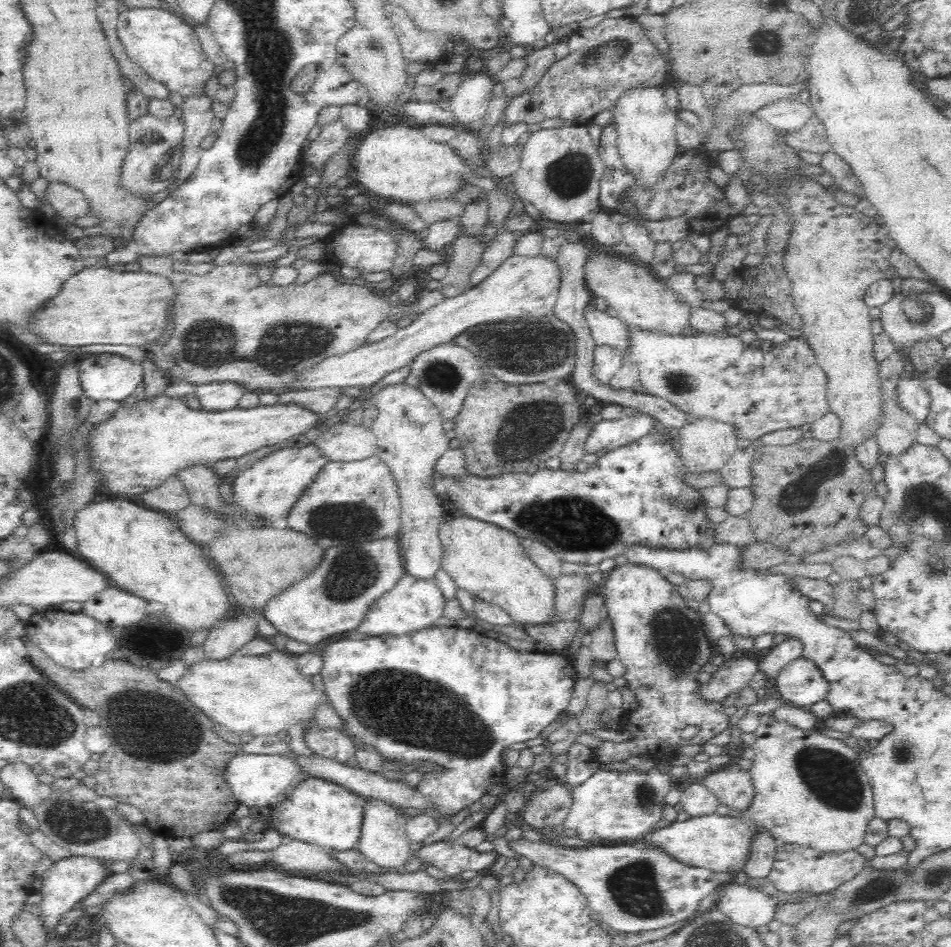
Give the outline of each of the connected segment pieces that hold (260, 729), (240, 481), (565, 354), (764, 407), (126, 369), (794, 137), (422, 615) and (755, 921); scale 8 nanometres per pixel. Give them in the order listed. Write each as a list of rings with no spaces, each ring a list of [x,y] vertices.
[[[282,652],[262,656],[236,653],[224,662],[203,660],[196,663],[177,685],[194,706],[212,718],[214,724],[222,724],[230,735],[283,736],[290,728],[290,716],[297,714],[298,722],[306,730],[312,726],[318,707],[331,704],[323,683],[314,683],[308,676],[302,676],[296,666],[296,658]]]
[[[314,443],[304,447],[276,450],[270,456],[250,466],[248,470],[241,472],[232,483],[234,504],[238,505],[243,513],[252,514],[264,522],[270,520],[267,526],[284,526],[290,512],[294,510],[294,505],[300,502],[308,486],[330,462],[332,460],[326,457],[322,449],[316,447]]]
[[[552,312],[544,316],[518,316],[514,319],[504,318],[499,321],[482,322],[462,330],[454,336],[452,343],[472,351],[482,364],[487,367],[487,374],[507,385],[527,385],[568,380],[573,376],[577,359],[576,335],[574,331]]]
[[[640,329],[631,330],[629,354],[627,356],[638,365],[639,380],[646,394],[652,394],[655,397],[664,398],[677,406],[685,413],[692,414],[695,418],[713,418],[714,420],[721,420],[734,426],[737,437],[739,439],[754,441],[761,436],[776,432],[777,430],[784,430],[787,428],[798,428],[804,424],[812,424],[819,418],[822,418],[829,411],[829,404],[827,401],[827,376],[826,373],[818,366],[815,359],[815,354],[810,348],[808,341],[803,338],[791,337],[788,342],[781,345],[774,345],[772,349],[764,353],[752,345],[744,345],[737,336],[730,335],[728,331],[720,331],[712,334],[699,333],[698,336],[687,335],[660,335],[652,331],[640,331]]]
[[[116,354],[89,355],[77,360],[84,394],[94,400],[121,402],[144,380],[141,363]]]
[[[813,117],[808,120],[808,124],[795,133],[788,133],[783,140],[788,146],[812,154],[825,155],[832,151],[832,145],[828,140],[828,135],[818,118]]]
[[[406,573],[398,585],[370,608],[358,632],[368,636],[402,636],[443,622],[446,599],[433,578],[414,578]]]
[[[732,880],[721,885],[714,908],[725,914],[734,924],[756,930],[769,926],[770,922],[776,920],[776,907],[779,904],[777,896]]]

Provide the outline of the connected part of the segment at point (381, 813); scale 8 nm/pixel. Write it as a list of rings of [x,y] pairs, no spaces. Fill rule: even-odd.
[[[368,799],[365,804],[359,851],[364,858],[374,862],[382,870],[402,873],[402,867],[408,866],[412,856],[411,842],[408,840],[405,824],[407,818],[401,814],[401,808],[380,799]]]

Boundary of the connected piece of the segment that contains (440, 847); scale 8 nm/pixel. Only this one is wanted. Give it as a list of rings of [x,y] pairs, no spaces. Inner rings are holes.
[[[436,841],[431,845],[423,845],[417,855],[422,862],[436,866],[446,877],[456,878],[466,870],[480,872],[484,868],[490,868],[499,854],[496,850],[480,852],[458,842]]]

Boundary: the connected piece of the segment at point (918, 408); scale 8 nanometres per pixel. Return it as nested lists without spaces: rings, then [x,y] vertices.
[[[903,371],[898,381],[897,397],[900,406],[909,412],[919,425],[925,423],[930,408],[930,397],[922,388],[920,379],[915,375],[910,379],[906,377],[906,371]]]

